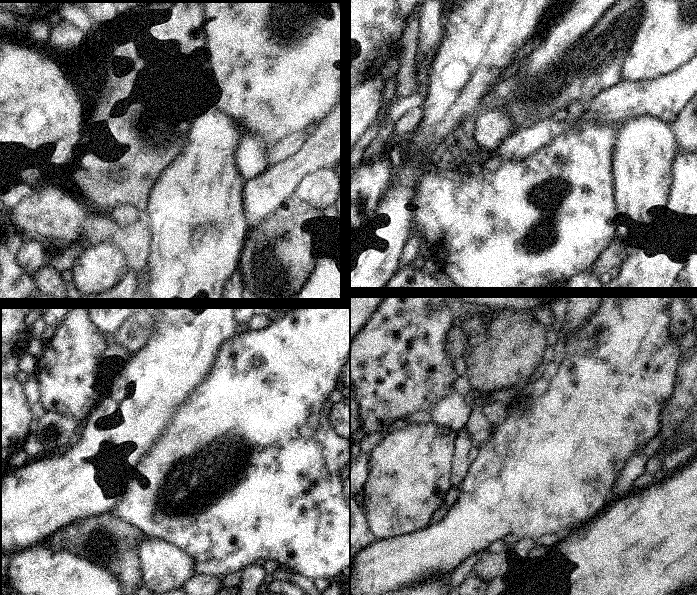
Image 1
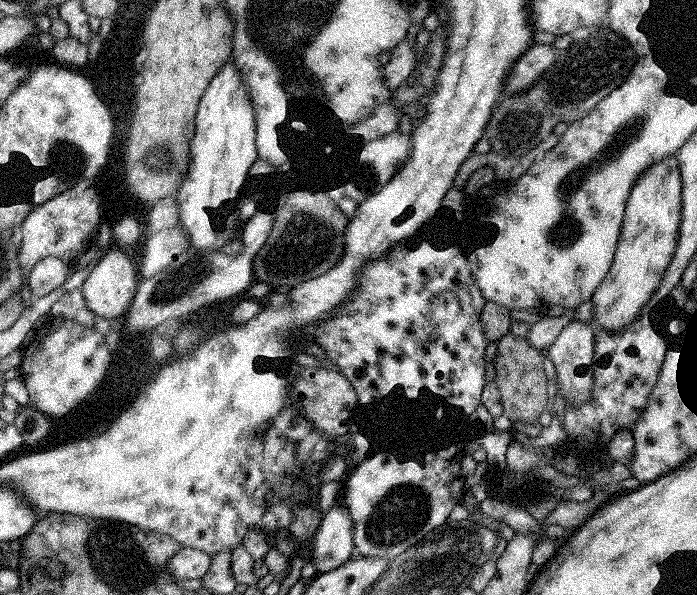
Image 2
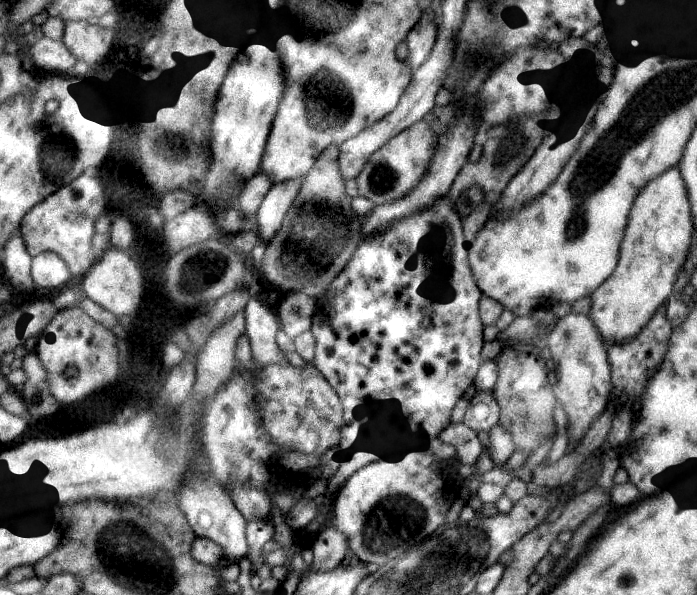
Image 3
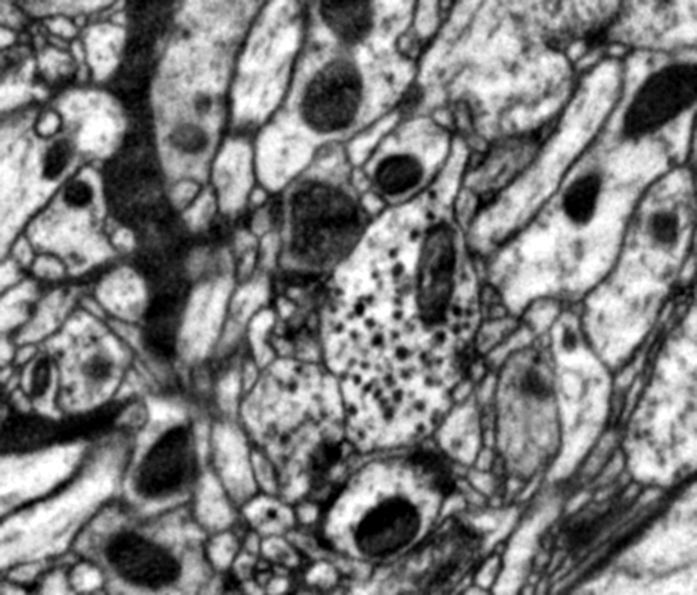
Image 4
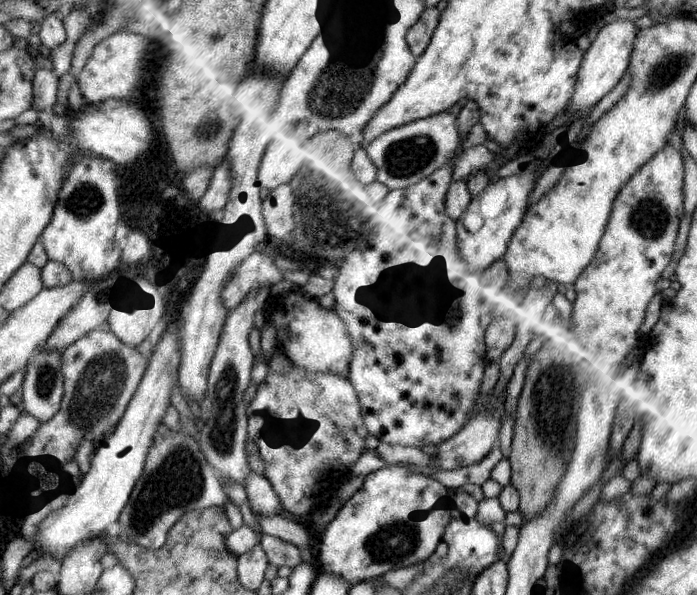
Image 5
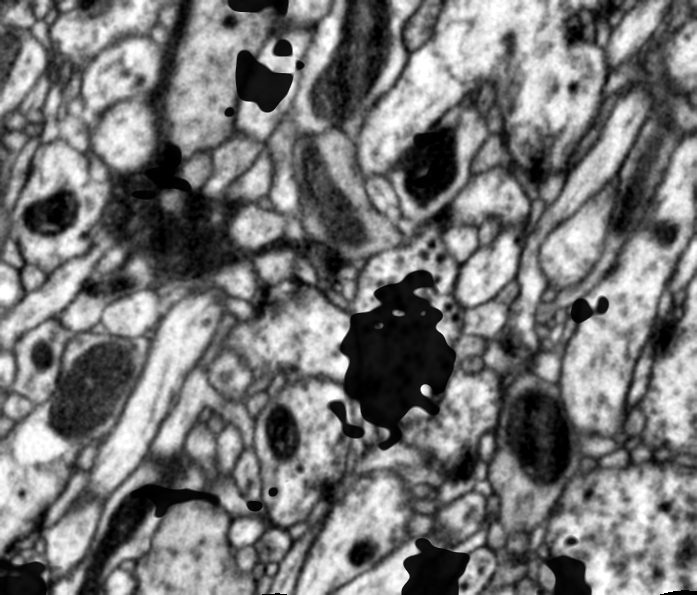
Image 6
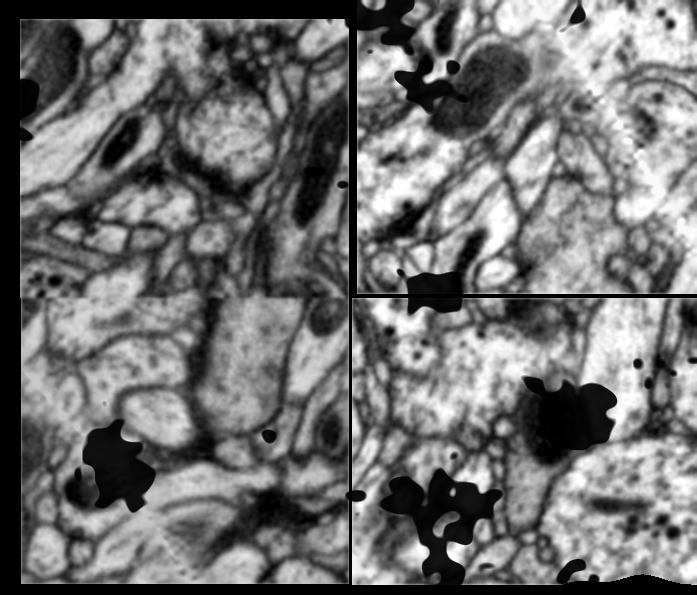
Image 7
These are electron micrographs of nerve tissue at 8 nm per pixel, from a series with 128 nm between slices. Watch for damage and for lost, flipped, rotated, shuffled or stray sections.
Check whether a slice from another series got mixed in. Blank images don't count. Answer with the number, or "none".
none

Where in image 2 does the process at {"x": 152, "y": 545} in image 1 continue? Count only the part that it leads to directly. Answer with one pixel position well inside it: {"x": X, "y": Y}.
{"x": 188, "y": 564}

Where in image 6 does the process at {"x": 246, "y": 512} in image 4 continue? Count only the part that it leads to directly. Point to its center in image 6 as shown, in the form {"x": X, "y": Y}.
{"x": 248, "y": 473}

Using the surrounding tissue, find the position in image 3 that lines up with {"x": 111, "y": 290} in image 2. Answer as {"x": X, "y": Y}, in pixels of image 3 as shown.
{"x": 113, "y": 286}

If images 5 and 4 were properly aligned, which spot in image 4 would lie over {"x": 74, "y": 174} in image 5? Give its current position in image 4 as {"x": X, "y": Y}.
{"x": 69, "y": 167}

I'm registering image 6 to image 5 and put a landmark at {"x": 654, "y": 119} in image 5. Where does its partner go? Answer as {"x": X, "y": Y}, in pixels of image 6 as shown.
{"x": 666, "y": 126}

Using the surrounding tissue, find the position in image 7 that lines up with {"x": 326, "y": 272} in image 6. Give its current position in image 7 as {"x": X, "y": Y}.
{"x": 334, "y": 555}

